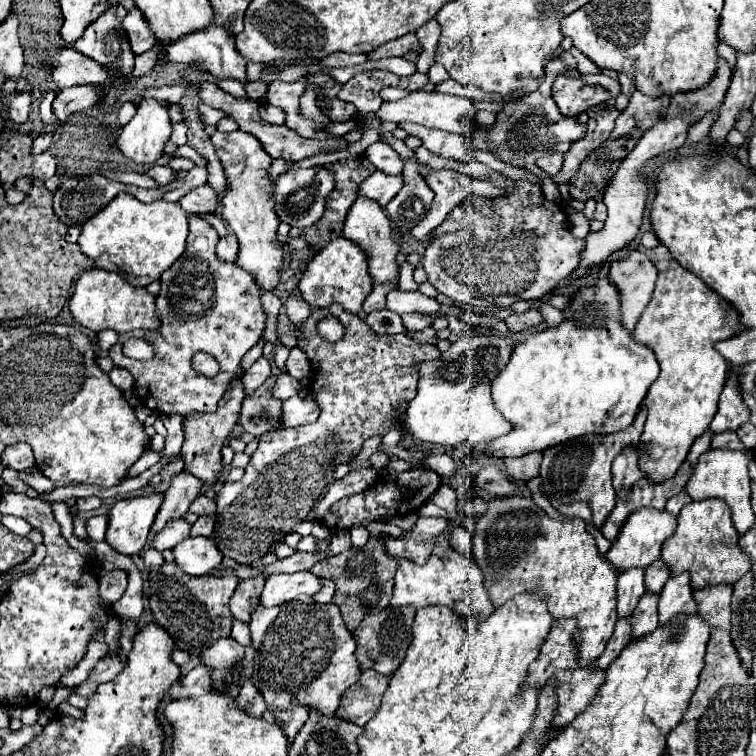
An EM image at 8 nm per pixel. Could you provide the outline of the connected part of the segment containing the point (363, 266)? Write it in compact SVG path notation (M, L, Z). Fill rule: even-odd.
M337 237L329 241L307 265L303 271L303 277L299 281L301 297L313 307L313 309L325 309L331 303L339 303L349 313L359 313L365 297L371 293L373 283L367 273L367 257L363 257L363 251L351 243L349 239Z

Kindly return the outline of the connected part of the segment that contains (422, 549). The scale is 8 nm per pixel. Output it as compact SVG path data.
M421 517L411 533L401 537L385 537L387 555L393 559L409 559L415 565L425 565L433 549L433 537L437 537L447 527L447 519Z

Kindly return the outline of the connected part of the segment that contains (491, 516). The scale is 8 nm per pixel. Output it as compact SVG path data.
M491 499L487 503L487 513L475 521L475 527L477 531L473 535L473 557L483 573L483 585L489 591L493 607L503 605L505 601L511 601L521 593L539 591L541 599L549 609L549 615L555 621L569 617L577 621L577 631L573 633L571 641L577 649L579 665L587 667L591 661L595 661L603 653L617 623L617 611L615 611L617 571L597 551L595 539L587 537L585 523L581 519L569 519L569 523L557 523L537 507L531 511L527 509L509 511L507 499Z

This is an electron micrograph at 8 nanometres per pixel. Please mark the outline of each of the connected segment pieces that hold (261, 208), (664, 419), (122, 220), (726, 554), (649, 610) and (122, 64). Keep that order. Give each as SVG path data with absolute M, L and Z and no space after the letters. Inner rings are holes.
M237 129L233 133L221 133L215 131L211 135L211 141L215 145L217 157L225 169L225 177L229 181L229 187L221 199L223 203L223 221L231 227L231 231L237 235L239 241L239 257L237 265L243 267L247 273L253 275L255 283L265 291L275 291L281 277L279 271L283 267L283 245L277 245L277 227L279 217L273 211L271 191L273 183L267 179L267 171L271 167L271 157L267 157L263 145L249 133Z
M639 245L639 251L653 261L659 279L653 299L643 311L633 337L655 353L661 367L659 377L649 387L643 401L643 407L647 407L647 421L643 429L639 469L651 483L663 483L675 475L693 441L709 429L709 423L717 413L717 401L727 381L727 361L713 349L713 345L737 335L741 323L739 313L697 275L683 269L665 245L655 249Z
M119 193L119 197L115 197L115 201L107 205L107 209L99 211L95 217L91 217L91 221L83 225L79 235L79 247L87 257L95 261L97 269L119 271L131 285L147 287L149 283L157 281L163 275L163 271L167 271L173 265L175 259L181 257L181 253L185 251L187 235L189 235L187 213L179 203L167 203L167 201L141 203L129 193Z
M719 499L691 501L683 507L677 519L675 533L663 543L661 559L669 565L671 577L689 573L693 589L705 589L721 583L733 585L751 569L747 553L743 553L739 547L739 535L733 527L731 511Z
M645 593L637 605L637 609L631 615L631 637L643 637L647 633L653 633L655 627L659 627L659 617L657 617L657 601L659 597L653 593Z
M115 9L105 11L97 21L93 21L93 23L87 27L87 31L83 33L83 37L73 45L75 51L85 53L87 57L91 57L91 59L97 61L99 65L103 65L103 67L115 77L115 81L103 85L101 101L99 101L99 105L101 105L103 111L109 111L109 109L115 107L115 103L119 101L119 97L121 97L121 93L123 93L121 87L123 87L127 81L131 81L131 71L133 71L133 61L135 61L135 55L131 53L129 41L127 41L127 37L125 37L123 29L121 29L121 19L117 19L113 11L115 11Z

